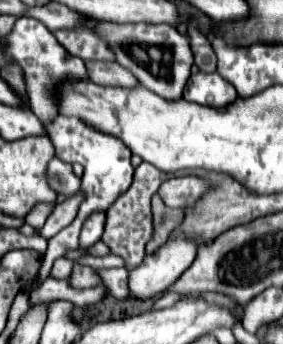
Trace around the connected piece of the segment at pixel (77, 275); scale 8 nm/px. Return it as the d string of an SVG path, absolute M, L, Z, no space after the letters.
M80 264L74 266L70 280L72 280L72 284L76 284L78 288L90 288L90 286L100 284L100 278L96 276L96 272L94 272L90 266L80 266Z

